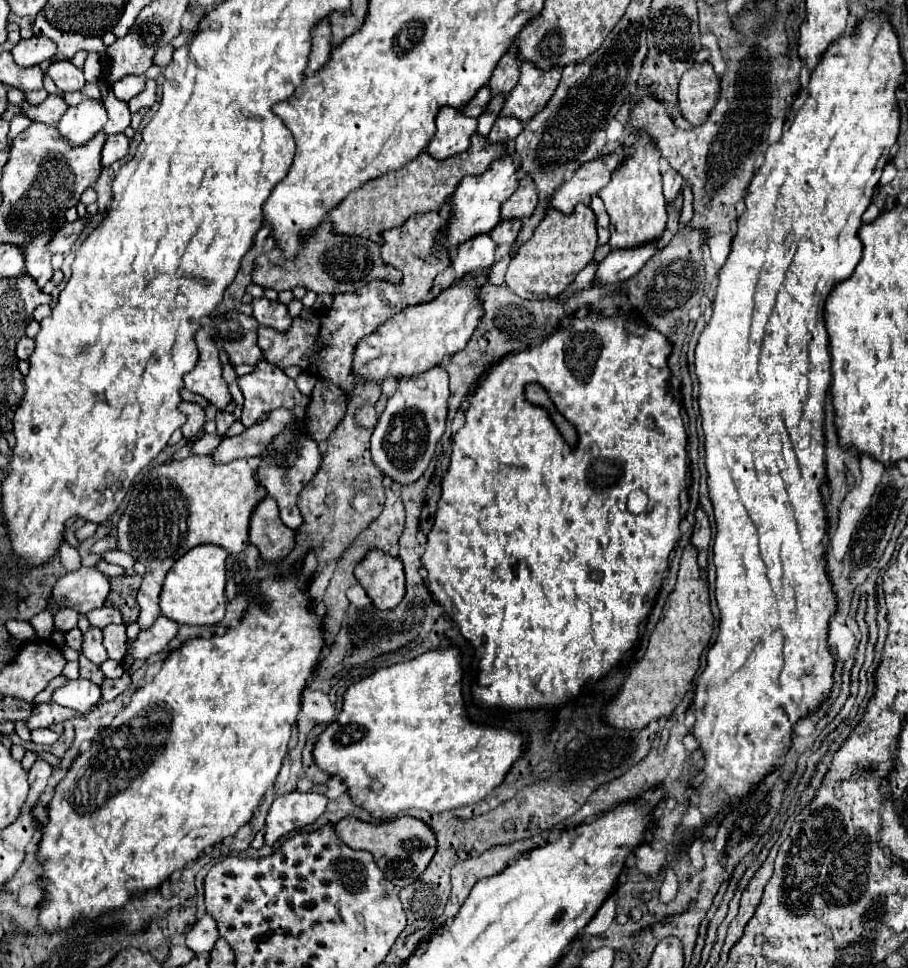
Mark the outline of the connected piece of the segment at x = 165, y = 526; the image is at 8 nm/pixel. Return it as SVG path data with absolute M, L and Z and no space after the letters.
M188 456L180 462L170 462L162 466L154 466L148 472L142 472L136 476L132 488L130 488L130 500L126 510L120 516L118 528L116 528L116 550L130 554L136 562L142 562L146 566L146 574L142 578L142 586L138 590L138 604L140 604L140 630L154 624L154 620L160 616L158 610L158 596L162 590L164 576L172 568L172 564L192 550L198 544L214 544L224 548L228 554L238 554L248 544L248 518L258 504L266 496L266 490L256 480L256 458L236 460L224 466L218 466L212 462L210 456Z

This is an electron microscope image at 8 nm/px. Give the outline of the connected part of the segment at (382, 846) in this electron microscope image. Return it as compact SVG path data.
M348 816L336 824L336 832L348 846L372 852L380 870L398 888L406 888L414 880L418 880L436 854L434 830L426 822L412 816L400 816L394 820L386 820L382 824L370 824L354 816Z

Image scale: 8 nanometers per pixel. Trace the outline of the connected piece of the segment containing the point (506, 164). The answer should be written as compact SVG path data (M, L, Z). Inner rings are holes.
M504 156L490 164L490 168L478 176L466 176L458 184L458 190L452 196L452 220L448 222L444 230L446 246L454 248L466 240L470 240L476 234L490 232L500 222L500 208L506 198L518 188L518 170L520 160L516 156Z

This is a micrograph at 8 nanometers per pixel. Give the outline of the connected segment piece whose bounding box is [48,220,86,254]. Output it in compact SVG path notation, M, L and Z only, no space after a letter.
M76 220L72 224L64 224L48 242L48 252L50 254L64 254L72 248L72 244L78 240L80 232L84 230L86 220Z

